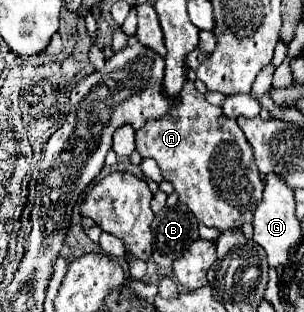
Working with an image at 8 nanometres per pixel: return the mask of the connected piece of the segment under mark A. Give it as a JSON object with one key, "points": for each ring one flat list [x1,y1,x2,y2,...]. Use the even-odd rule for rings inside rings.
{"points":[[193,81,181,89,181,103,175,109,161,119,147,121,137,131,135,149,143,159,151,157,159,163,163,177,173,183,179,201,195,213,199,223,225,231,253,219,265,185,255,167,251,145,237,121,227,119,219,107,207,103]]}

